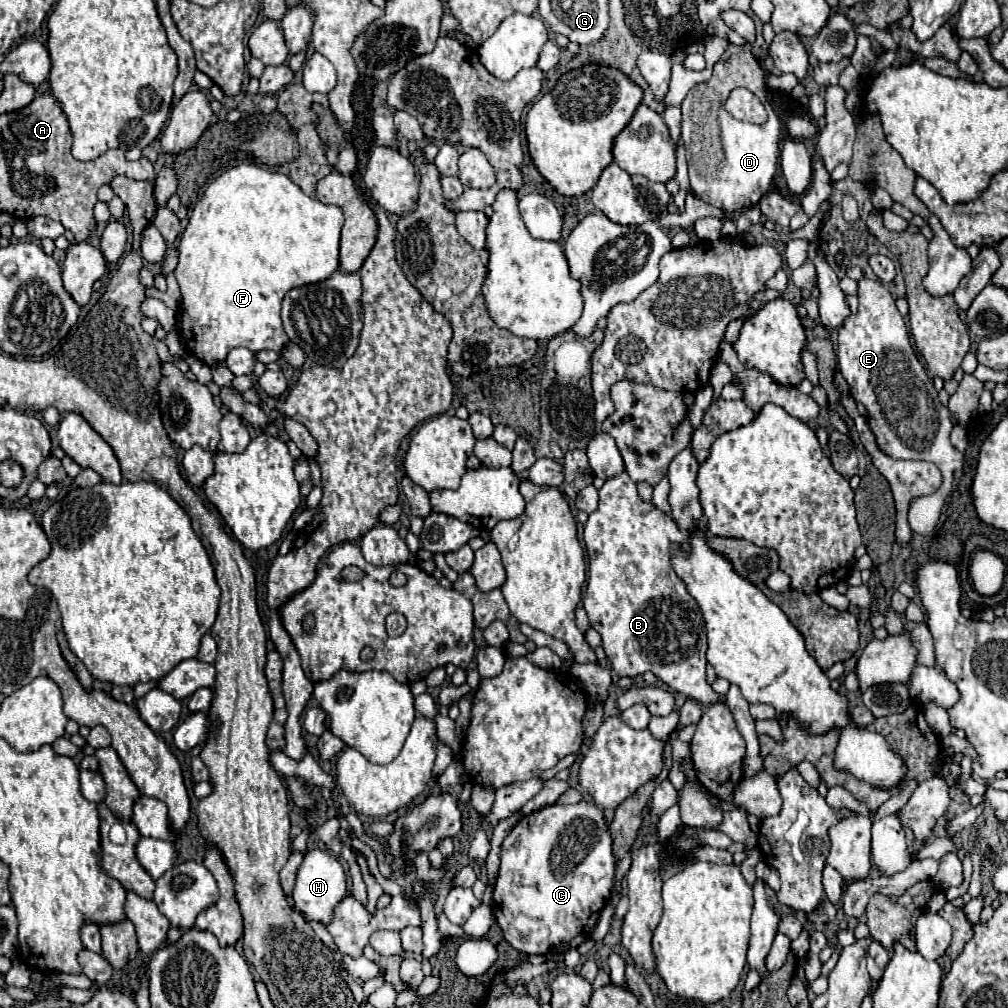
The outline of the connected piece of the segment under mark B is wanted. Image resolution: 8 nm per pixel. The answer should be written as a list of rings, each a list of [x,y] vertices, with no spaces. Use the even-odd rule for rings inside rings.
[[[625,471],[613,479],[607,479],[599,489],[599,507],[589,515],[583,527],[589,563],[583,607],[589,615],[591,627],[595,627],[603,639],[605,655],[617,677],[637,677],[651,671],[673,691],[679,691],[697,703],[715,703],[721,701],[721,697],[707,685],[705,679],[705,619],[685,583],[681,583],[673,567],[669,567],[669,547],[673,547],[677,539],[685,539],[685,533],[677,529],[675,521],[667,513],[639,497],[637,485]]]

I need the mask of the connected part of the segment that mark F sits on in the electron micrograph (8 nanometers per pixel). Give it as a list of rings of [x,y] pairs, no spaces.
[[[242,163],[225,171],[221,177],[217,177],[203,193],[203,197],[199,199],[199,203],[193,209],[193,215],[189,217],[189,223],[185,227],[185,231],[179,237],[177,243],[177,253],[179,253],[179,263],[175,269],[175,279],[179,283],[181,289],[181,337],[185,341],[193,341],[193,355],[199,357],[201,361],[205,361],[207,365],[219,365],[225,361],[229,349],[233,347],[247,347],[255,353],[263,351],[263,349],[271,349],[281,353],[283,347],[289,343],[283,327],[281,327],[281,317],[279,317],[279,309],[281,309],[281,301],[283,295],[295,287],[301,285],[309,285],[309,283],[317,283],[327,279],[333,271],[337,271],[339,267],[339,233],[343,227],[343,213],[339,207],[335,205],[325,205],[309,195],[305,195],[287,175],[262,167],[255,163]]]

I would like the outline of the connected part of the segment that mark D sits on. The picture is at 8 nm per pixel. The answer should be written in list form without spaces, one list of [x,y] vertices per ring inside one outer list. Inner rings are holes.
[[[749,43],[745,47],[729,45],[721,59],[713,67],[713,77],[705,83],[695,85],[681,105],[681,135],[685,141],[689,181],[691,191],[701,201],[725,209],[729,213],[741,207],[753,207],[767,193],[773,183],[777,163],[779,163],[779,141],[781,141],[781,121],[767,103],[767,85],[763,69],[751,55]],[[737,87],[745,87],[761,97],[769,119],[763,125],[743,123],[733,119],[725,111],[725,99]]]

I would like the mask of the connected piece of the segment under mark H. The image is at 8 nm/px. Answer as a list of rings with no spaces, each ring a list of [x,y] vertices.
[[[311,849],[305,853],[303,863],[299,867],[295,887],[293,887],[293,901],[295,901],[295,911],[305,917],[305,921],[317,921],[321,925],[329,925],[333,921],[333,911],[337,903],[345,897],[345,873],[341,863],[327,851],[323,849]]]

